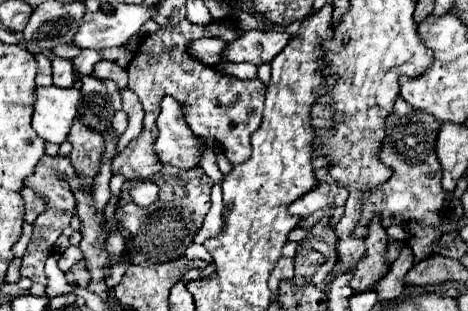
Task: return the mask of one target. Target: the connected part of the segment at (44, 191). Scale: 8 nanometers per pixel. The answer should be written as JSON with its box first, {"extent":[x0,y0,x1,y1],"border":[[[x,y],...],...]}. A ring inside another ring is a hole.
{"extent":[20,154,76,280],"border":[[[44,154],[44,158],[40,158],[40,162],[36,166],[36,172],[30,178],[26,178],[26,186],[34,188],[36,192],[40,192],[46,198],[46,212],[42,212],[34,222],[34,232],[32,232],[32,238],[30,238],[30,244],[26,248],[22,268],[20,268],[20,274],[30,278],[30,280],[44,278],[44,264],[46,264],[48,256],[52,254],[52,248],[54,248],[56,240],[60,238],[62,230],[70,224],[70,218],[76,212],[76,198],[70,190],[70,180],[74,176],[76,176],[76,170],[70,162],[70,156]]]}

